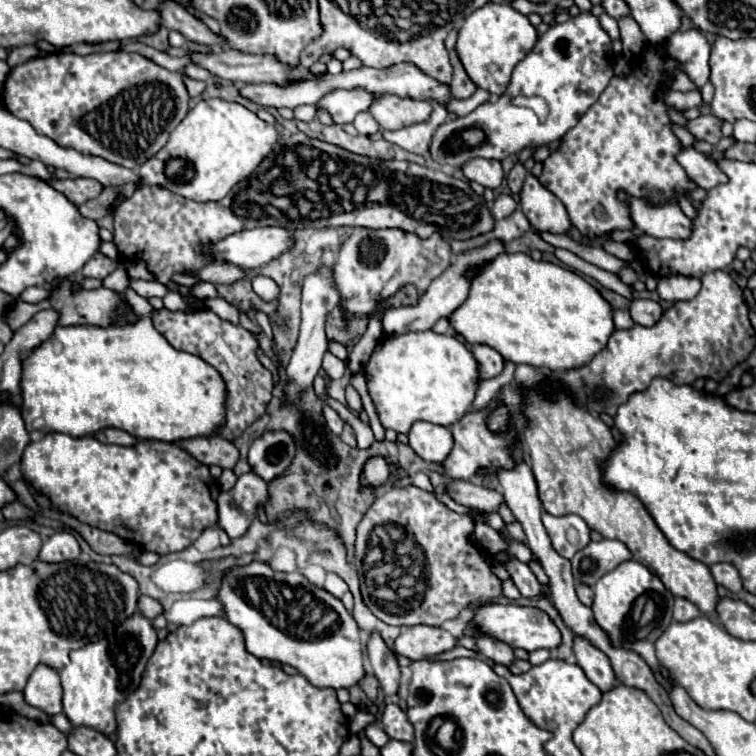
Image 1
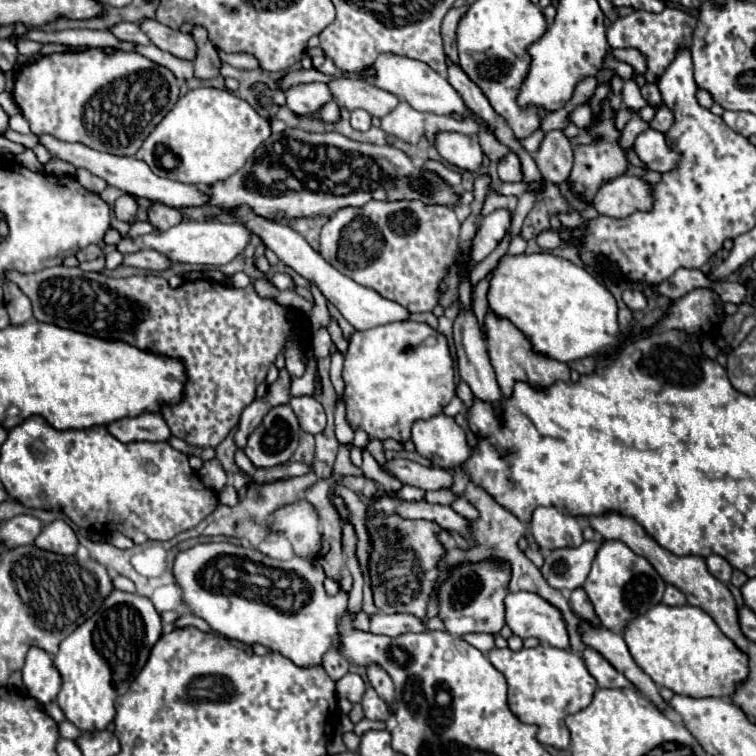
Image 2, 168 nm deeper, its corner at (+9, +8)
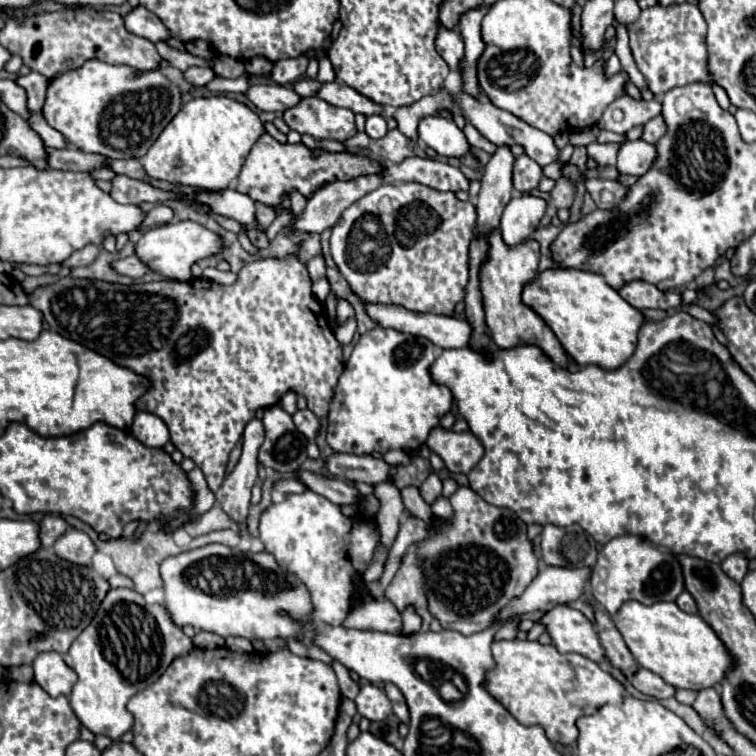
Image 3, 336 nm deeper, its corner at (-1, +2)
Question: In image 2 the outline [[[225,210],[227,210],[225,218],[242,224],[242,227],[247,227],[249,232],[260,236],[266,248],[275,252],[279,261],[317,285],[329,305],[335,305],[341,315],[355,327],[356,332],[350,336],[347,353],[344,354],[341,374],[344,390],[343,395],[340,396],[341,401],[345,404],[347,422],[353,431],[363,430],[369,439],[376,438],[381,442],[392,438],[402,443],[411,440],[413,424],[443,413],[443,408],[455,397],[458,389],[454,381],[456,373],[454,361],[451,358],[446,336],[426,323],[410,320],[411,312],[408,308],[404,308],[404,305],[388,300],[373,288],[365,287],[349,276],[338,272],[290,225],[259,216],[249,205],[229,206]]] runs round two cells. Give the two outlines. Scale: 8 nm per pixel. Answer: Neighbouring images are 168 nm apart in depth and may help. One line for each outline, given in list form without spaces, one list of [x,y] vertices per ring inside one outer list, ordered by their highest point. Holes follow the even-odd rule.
[[[249,205],[229,206],[225,210],[227,210],[225,218],[242,224],[242,227],[247,227],[249,232],[260,236],[264,245],[267,246],[266,248],[270,248],[275,252],[279,261],[287,264],[306,280],[317,285],[329,305],[335,305],[341,315],[355,327],[356,331],[369,330],[392,322],[406,323],[411,318],[411,312],[408,308],[404,308],[404,305],[394,300],[388,300],[373,288],[365,287],[365,285],[355,282],[349,276],[338,272],[332,264],[329,264],[321,256],[320,252],[313,250],[307,240],[290,225],[259,216]]]
[[[409,319],[406,323],[392,322],[369,330],[357,330],[348,341],[341,374],[344,390],[340,399],[345,404],[349,426],[353,431],[365,431],[369,439],[376,438],[381,442],[389,438],[400,443],[411,440],[413,424],[442,414],[443,408],[455,397],[458,387],[454,381],[453,362],[446,336],[426,323]]]

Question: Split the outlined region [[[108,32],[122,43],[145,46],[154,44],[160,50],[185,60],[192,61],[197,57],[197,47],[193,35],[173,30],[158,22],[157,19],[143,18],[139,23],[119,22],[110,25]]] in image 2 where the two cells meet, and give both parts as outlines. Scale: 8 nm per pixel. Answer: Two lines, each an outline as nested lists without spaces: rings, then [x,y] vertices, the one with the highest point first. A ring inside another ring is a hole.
[[[143,18],[138,23],[141,31],[151,40],[152,44],[185,60],[193,60],[197,57],[197,47],[193,35],[184,34],[180,30],[173,30],[157,19]]]
[[[119,22],[110,25],[108,32],[113,34],[113,36],[122,43],[132,43],[145,46],[152,44],[151,40],[149,40],[144,32],[141,31],[141,28],[138,27],[138,23]]]

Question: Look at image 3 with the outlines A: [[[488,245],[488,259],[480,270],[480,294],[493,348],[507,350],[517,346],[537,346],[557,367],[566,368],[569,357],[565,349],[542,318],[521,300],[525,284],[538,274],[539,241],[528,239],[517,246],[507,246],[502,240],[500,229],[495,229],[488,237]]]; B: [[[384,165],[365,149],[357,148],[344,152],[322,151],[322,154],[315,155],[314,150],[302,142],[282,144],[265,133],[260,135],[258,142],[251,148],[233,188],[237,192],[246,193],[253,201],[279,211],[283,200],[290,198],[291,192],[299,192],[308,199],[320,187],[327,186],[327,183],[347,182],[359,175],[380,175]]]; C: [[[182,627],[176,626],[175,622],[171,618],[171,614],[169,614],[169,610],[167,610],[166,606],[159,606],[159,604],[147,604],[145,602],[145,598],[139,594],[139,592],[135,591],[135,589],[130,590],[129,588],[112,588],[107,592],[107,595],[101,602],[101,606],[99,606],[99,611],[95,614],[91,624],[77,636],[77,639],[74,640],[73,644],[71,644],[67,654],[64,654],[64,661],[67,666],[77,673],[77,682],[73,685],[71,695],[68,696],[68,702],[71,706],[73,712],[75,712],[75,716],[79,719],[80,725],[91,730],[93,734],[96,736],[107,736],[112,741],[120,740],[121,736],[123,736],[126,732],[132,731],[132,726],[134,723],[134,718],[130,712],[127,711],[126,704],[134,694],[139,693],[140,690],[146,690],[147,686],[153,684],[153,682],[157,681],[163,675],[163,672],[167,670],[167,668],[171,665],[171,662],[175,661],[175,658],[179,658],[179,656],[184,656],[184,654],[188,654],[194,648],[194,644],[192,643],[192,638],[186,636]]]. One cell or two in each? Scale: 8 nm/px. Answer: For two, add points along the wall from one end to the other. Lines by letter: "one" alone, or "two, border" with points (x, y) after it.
A: one
B: one
C: one

